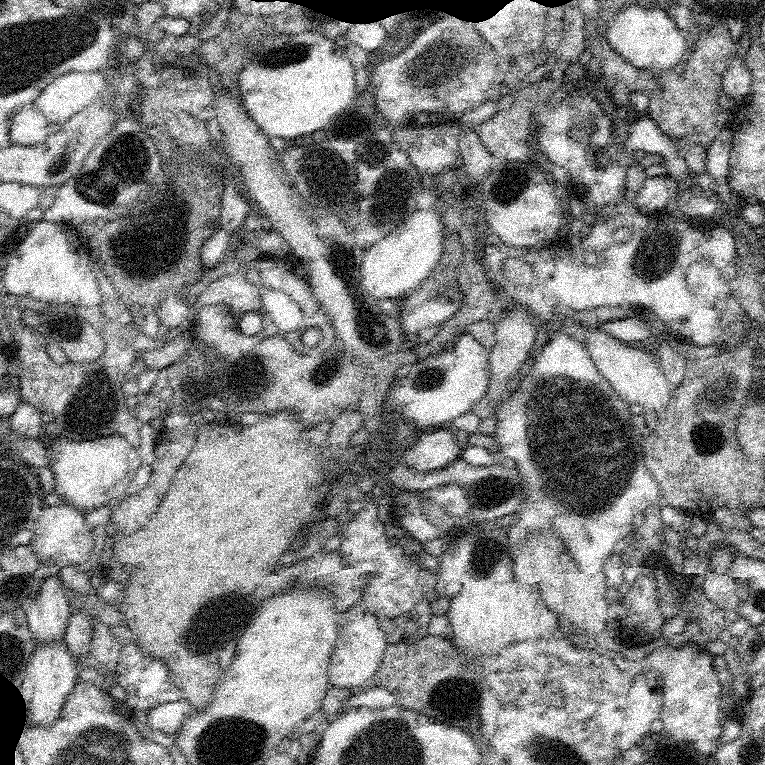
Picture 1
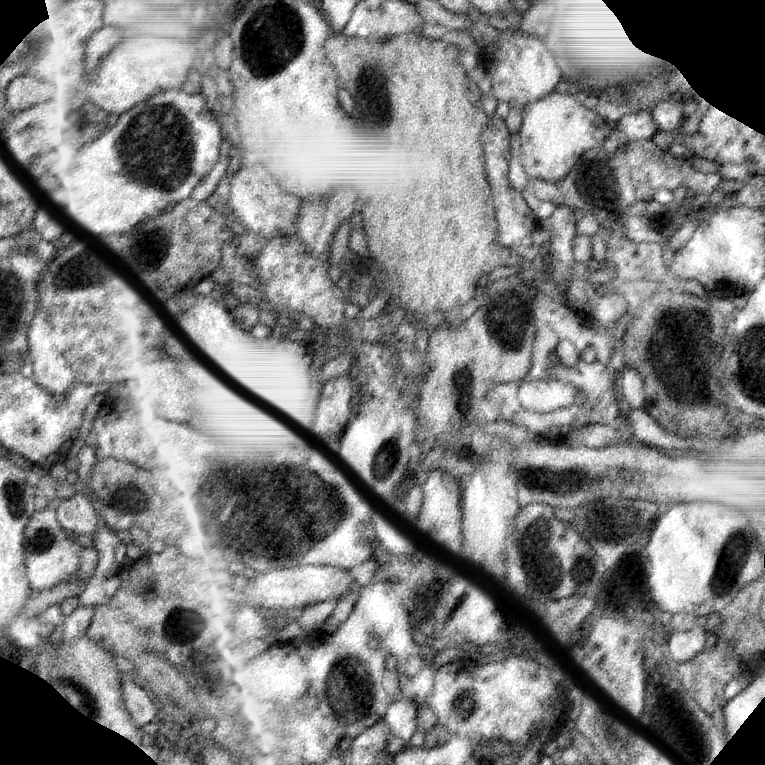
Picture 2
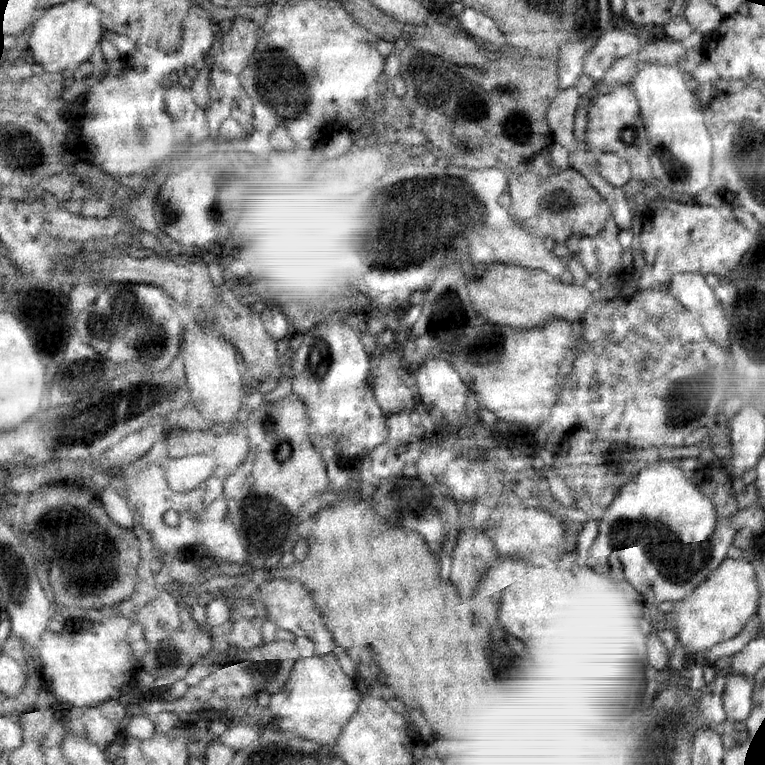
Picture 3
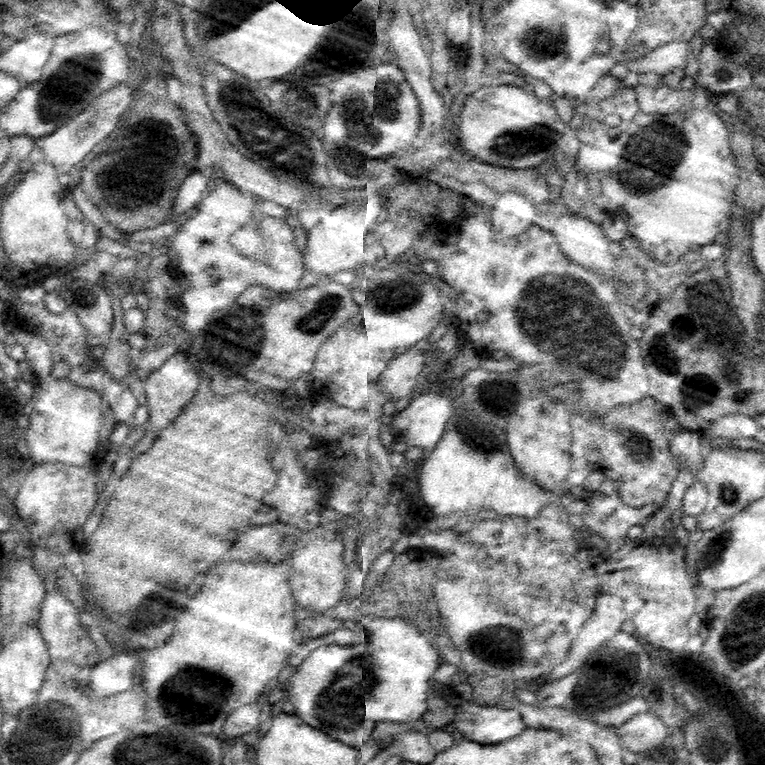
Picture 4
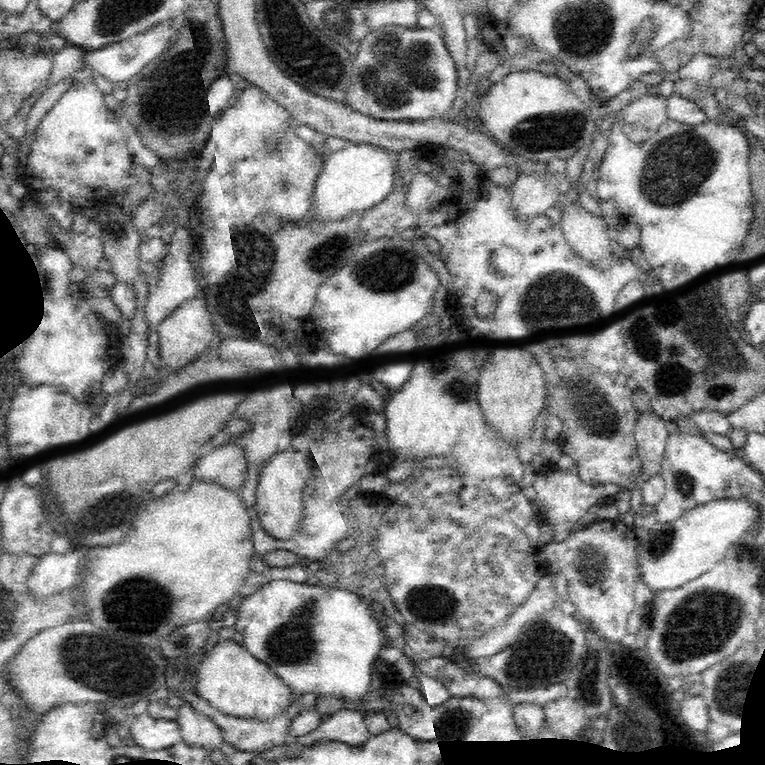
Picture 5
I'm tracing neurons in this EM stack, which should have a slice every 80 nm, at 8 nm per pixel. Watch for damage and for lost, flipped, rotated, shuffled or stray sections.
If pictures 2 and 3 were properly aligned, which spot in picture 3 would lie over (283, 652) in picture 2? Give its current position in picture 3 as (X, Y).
(356, 102)

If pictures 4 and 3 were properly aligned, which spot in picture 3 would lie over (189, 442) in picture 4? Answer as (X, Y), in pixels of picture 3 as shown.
(347, 605)

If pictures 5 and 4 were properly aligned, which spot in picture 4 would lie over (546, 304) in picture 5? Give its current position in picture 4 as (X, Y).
(546, 306)

